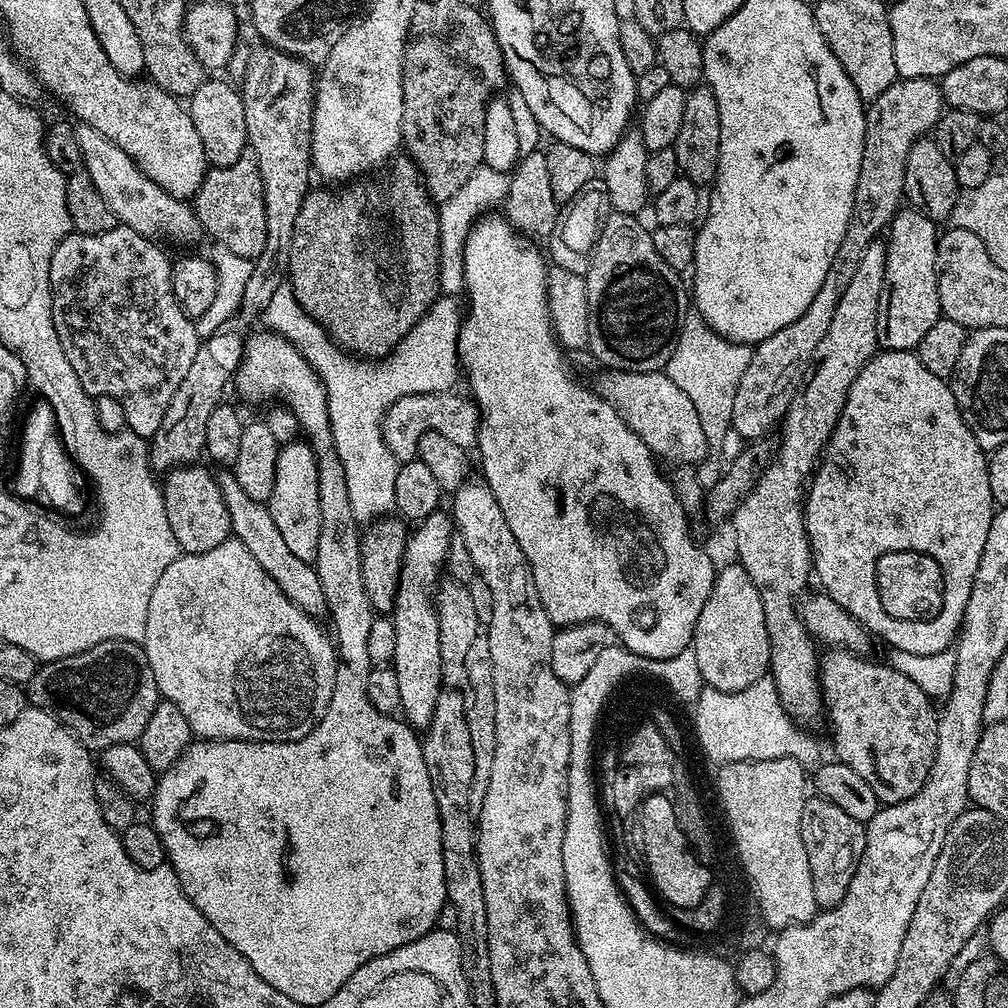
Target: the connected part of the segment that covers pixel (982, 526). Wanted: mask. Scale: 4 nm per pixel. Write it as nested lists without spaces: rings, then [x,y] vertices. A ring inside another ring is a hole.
[[[881,351],[872,357],[864,369],[854,378],[850,390],[846,394],[846,402],[842,406],[842,414],[836,419],[832,437],[824,447],[823,453],[816,465],[816,471],[810,477],[804,497],[804,529],[808,535],[808,544],[812,547],[812,567],[815,579],[820,579],[819,587],[842,610],[852,608],[856,612],[856,572],[872,572],[872,560],[884,552],[884,548],[924,548],[924,552],[932,552],[940,564],[944,564],[944,576],[948,576],[948,604],[944,604],[944,612],[940,612],[940,620],[936,624],[876,624],[880,628],[881,641],[888,643],[889,649],[906,650],[906,654],[942,654],[949,651],[960,635],[966,614],[966,602],[970,602],[970,590],[974,586],[974,574],[978,574],[978,562],[982,558],[982,550],[986,546],[986,534],[990,534],[990,526],[994,515],[994,501],[990,494],[990,474],[988,473],[988,456],[985,449],[974,438],[970,426],[962,418],[958,410],[958,402],[952,393],[952,386],[948,380],[938,378],[938,374],[930,374],[926,366],[922,366],[919,355],[915,351],[890,352]],[[852,492],[868,492],[868,496],[856,496],[852,500]],[[944,492],[984,492],[984,496],[944,496]]]

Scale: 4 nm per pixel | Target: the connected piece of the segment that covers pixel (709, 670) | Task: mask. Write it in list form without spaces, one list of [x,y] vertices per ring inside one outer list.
[[[738,562],[731,563],[717,571],[714,586],[708,589],[708,601],[702,606],[702,614],[698,614],[698,626],[694,626],[690,645],[698,660],[703,683],[723,692],[746,690],[746,686],[758,682],[758,678],[769,675],[772,662],[772,647],[766,634],[766,614],[762,610],[762,598],[750,574],[746,574],[746,570]]]

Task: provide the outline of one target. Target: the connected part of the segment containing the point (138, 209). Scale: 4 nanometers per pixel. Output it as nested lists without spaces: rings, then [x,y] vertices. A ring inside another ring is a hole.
[[[77,123],[75,125],[78,146],[81,148],[82,168],[90,174],[94,187],[106,206],[114,210],[117,221],[125,228],[132,228],[138,234],[149,238],[177,240],[180,244],[188,244],[202,235],[200,219],[196,217],[191,203],[171,196],[162,186],[158,186],[142,169],[133,162],[130,154],[122,150],[106,134],[98,134],[94,126]]]

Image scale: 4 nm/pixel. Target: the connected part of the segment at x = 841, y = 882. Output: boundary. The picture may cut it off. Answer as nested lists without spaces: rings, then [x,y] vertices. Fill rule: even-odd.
[[[813,795],[805,799],[802,810],[802,846],[810,858],[810,878],[814,882],[817,905],[827,910],[838,906],[850,886],[856,863],[862,858],[865,825],[844,813],[834,802]]]

